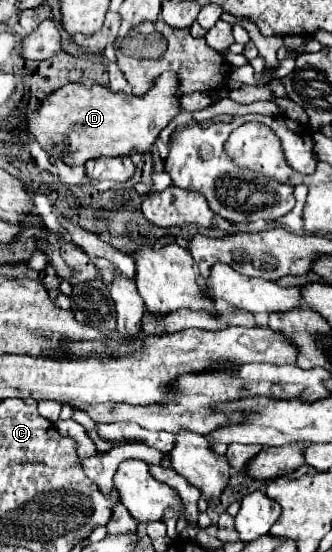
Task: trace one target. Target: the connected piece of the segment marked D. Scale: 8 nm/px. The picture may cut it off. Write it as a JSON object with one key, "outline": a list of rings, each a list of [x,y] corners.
{"outline":[[[162,73],[146,95],[136,97],[112,91],[106,85],[70,83],[48,95],[36,113],[28,113],[28,137],[36,137],[50,157],[62,157],[66,165],[84,165],[88,159],[146,153],[160,131],[180,111],[180,79],[176,73]]]}

